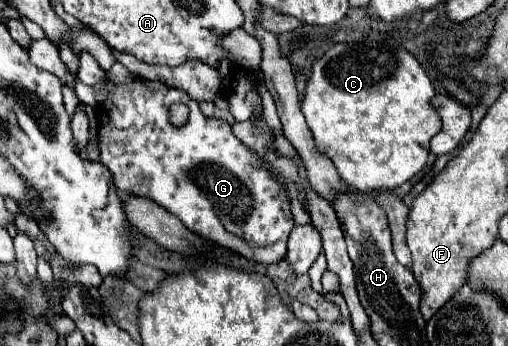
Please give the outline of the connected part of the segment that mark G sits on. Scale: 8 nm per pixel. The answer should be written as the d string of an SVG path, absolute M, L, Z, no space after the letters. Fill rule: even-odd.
M136 79L128 85L116 85L112 103L108 103L102 111L102 123L98 131L100 163L112 173L118 191L156 201L160 207L176 215L190 231L250 261L270 265L280 263L286 257L286 241L294 227L288 191L264 167L262 159L240 139L236 139L230 123L204 117L198 109L198 103L184 91L146 79ZM176 101L190 107L190 119L184 127L174 127L168 119L168 109Z

